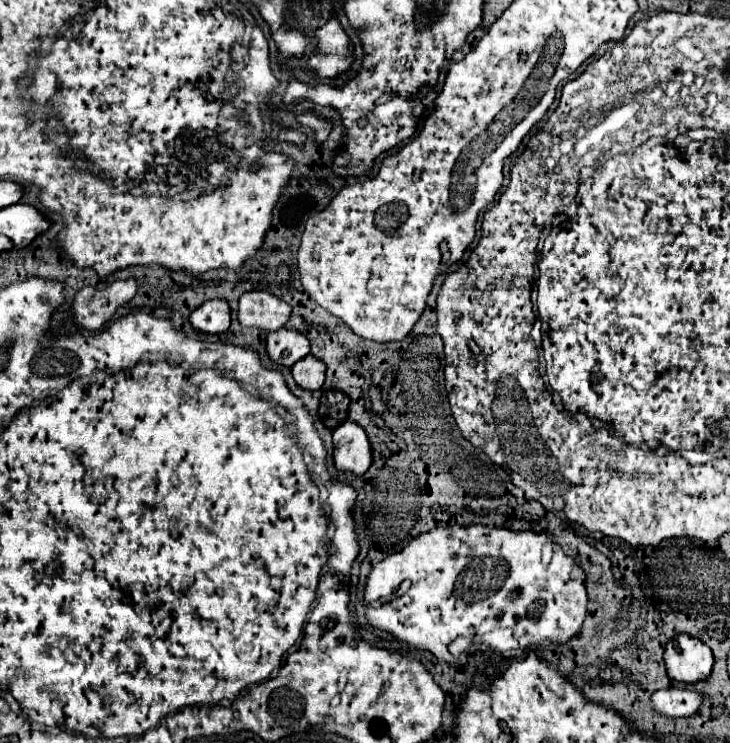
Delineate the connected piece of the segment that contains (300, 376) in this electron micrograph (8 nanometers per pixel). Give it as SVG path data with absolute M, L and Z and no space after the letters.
M307 354L297 364L293 364L291 374L295 382L305 390L319 390L325 382L325 364L313 354Z

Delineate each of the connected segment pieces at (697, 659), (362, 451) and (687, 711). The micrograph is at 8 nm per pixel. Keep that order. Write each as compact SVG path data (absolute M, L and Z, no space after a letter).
M675 634L665 646L667 674L679 682L699 682L711 674L713 654L699 638Z
M345 420L341 426L337 426L333 432L333 444L337 470L349 470L359 476L367 472L373 462L373 450L365 430L359 428L359 424Z
M667 688L667 690L657 690L651 696L651 702L655 710L663 712L665 716L691 716L699 710L703 696L697 690L677 690L677 688Z

